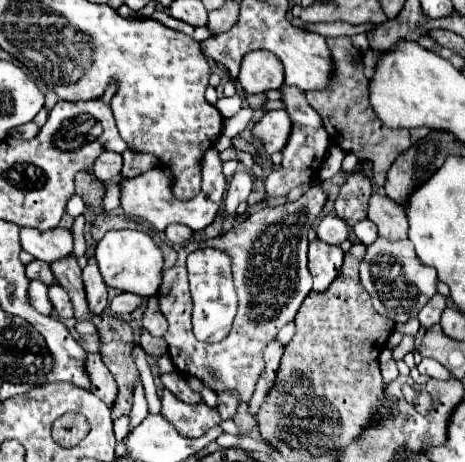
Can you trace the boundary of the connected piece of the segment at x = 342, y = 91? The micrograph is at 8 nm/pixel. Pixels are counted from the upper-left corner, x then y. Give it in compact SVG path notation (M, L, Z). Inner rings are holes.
M329 37L327 45L331 47L335 59L335 79L331 81L331 87L327 91L307 91L305 93L307 101L321 115L331 143L333 145L339 143L341 149L345 149L347 153L355 153L359 159L371 161L373 181L377 187L383 187L387 171L393 165L393 161L411 147L409 131L383 127L383 123L375 115L373 107L369 105L369 93L367 93L369 81L363 75L363 61L361 61L363 53L351 45L349 37Z

